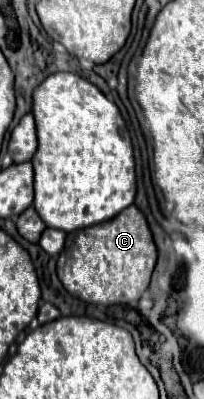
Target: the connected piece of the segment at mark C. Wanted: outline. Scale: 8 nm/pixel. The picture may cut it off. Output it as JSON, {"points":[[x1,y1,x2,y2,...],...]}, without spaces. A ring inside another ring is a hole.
{"points":[[129,206,107,222,67,234,65,248,57,258,57,276,65,290,83,302,129,304,137,302,147,290,155,260,157,248,147,220,137,206]]}

